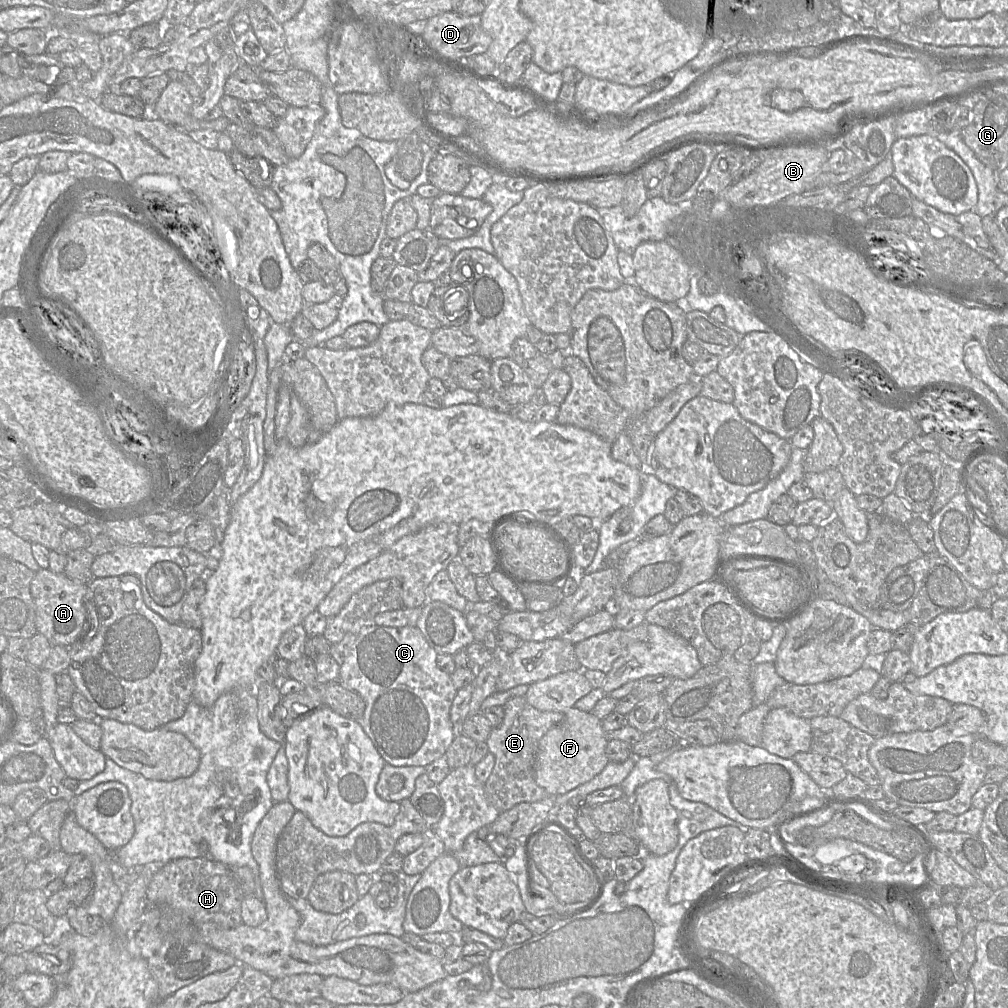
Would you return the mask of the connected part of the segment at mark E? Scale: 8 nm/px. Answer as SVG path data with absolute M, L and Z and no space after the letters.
M525 696L513 697L503 707L504 719L498 727L492 728L486 741L489 752L495 757L495 763L484 784L488 802L499 813L517 804L537 802L548 796L546 790L536 784L534 778L537 747L541 738L564 719L562 712L537 710L527 702Z

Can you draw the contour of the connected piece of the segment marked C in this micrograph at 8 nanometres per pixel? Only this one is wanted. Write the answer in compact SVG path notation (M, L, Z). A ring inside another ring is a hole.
M375 624L356 634L351 653L340 665L338 681L364 700L365 711L359 724L387 764L425 767L445 755L457 734L450 711L458 690L450 674L438 667L437 655L417 626L385 627Z

